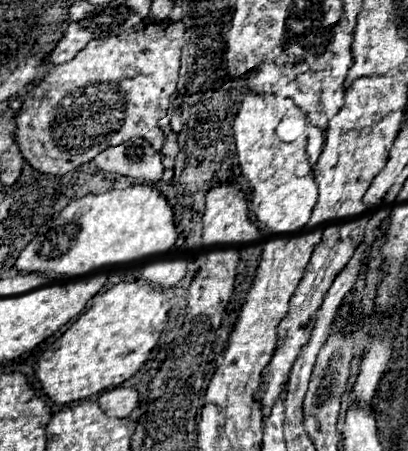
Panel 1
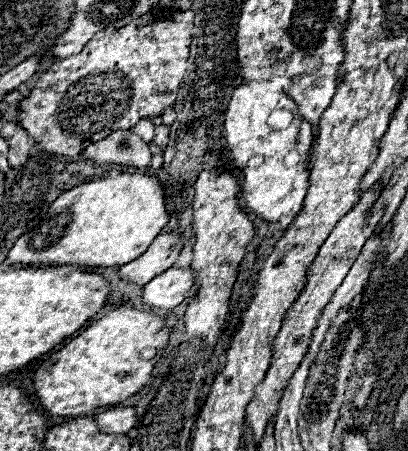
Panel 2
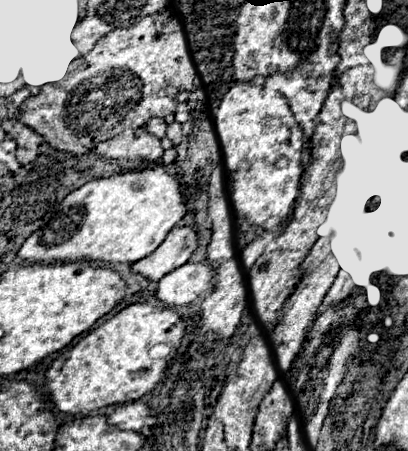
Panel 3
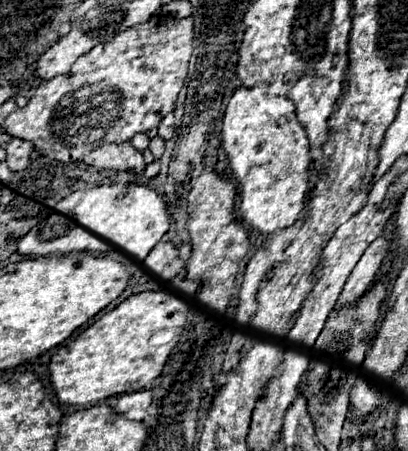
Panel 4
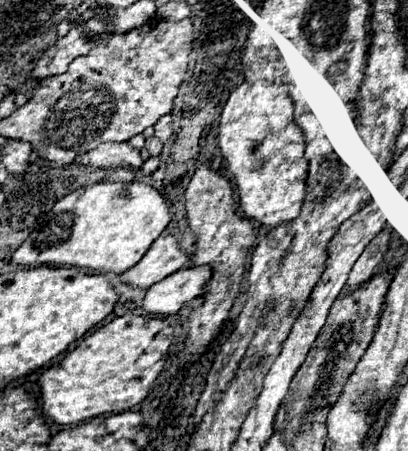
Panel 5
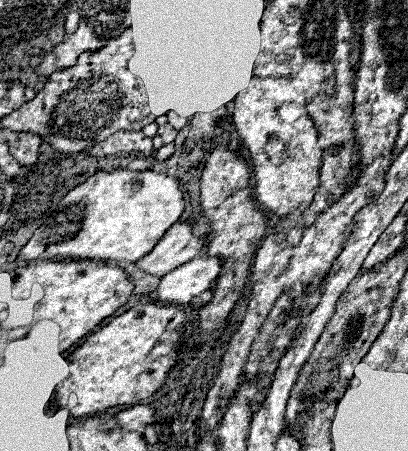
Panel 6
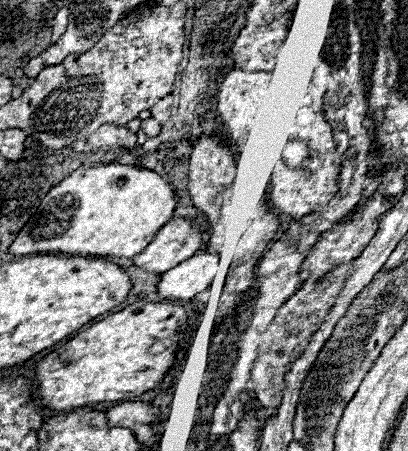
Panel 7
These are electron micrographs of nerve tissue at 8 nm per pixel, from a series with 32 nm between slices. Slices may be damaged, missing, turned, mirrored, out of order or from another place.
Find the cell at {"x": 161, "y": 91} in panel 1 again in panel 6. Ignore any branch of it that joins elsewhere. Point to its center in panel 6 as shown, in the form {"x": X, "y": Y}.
{"x": 132, "y": 80}

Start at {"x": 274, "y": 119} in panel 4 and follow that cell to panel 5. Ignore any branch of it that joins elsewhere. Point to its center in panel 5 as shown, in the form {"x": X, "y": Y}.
{"x": 256, "y": 130}

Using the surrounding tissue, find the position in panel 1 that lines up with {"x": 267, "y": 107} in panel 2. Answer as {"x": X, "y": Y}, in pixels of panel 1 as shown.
{"x": 278, "y": 115}

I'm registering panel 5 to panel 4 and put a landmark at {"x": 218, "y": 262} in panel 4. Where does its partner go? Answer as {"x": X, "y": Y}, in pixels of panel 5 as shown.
{"x": 221, "y": 251}

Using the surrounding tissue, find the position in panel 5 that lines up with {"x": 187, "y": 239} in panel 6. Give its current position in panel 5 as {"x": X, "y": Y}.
{"x": 176, "y": 250}

